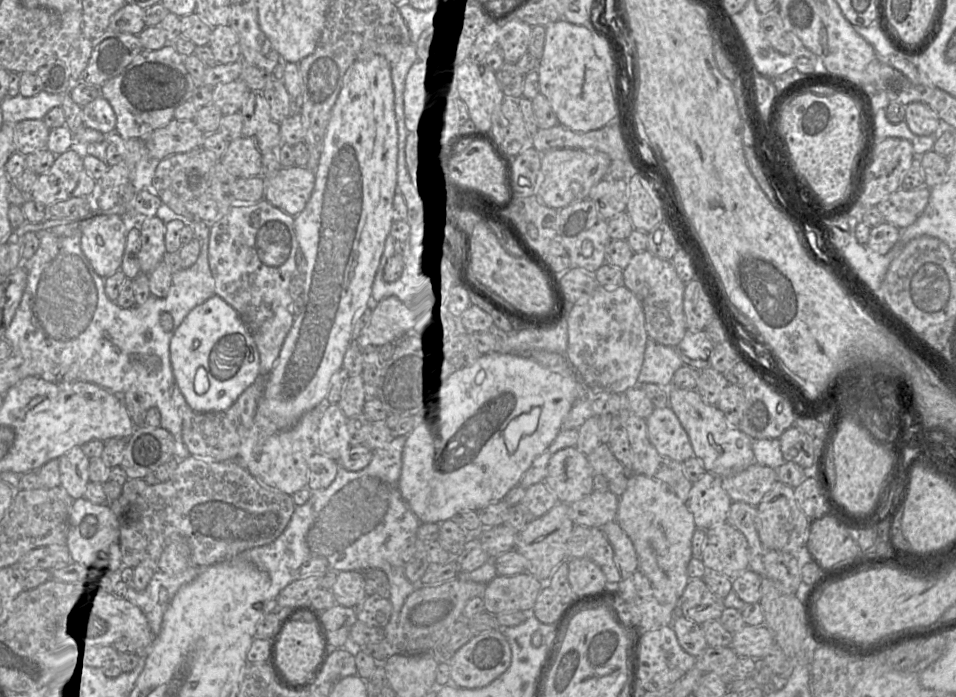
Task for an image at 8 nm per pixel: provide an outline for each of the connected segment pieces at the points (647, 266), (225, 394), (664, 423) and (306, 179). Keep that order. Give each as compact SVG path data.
M648 250L634 253L623 270L623 278L623 285L642 305L649 338L662 345L676 347L687 332L683 306L686 284L679 278L671 260L661 259Z
M214 294L193 308L170 341L170 361L176 383L195 412L223 412L258 378L260 357L248 327L238 313Z
M669 406L655 408L646 424L648 438L660 455L678 462L694 457L689 436Z
M306 166L281 167L265 178L264 199L291 216L297 216L306 207L315 185L315 172Z

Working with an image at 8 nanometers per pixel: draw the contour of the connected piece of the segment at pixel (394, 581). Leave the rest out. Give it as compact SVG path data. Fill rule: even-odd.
M398 436L396 438L393 438L390 442L388 442L386 445L384 445L381 448L378 448L373 451L372 458L370 463L363 469L358 471L349 471L345 468L339 466L337 475L333 482L325 489L319 489L319 490L311 490L311 496L308 499L308 501L300 506L295 505L295 510L292 514L292 517L285 528L285 530L281 533L280 536L278 536L273 542L270 544L260 546L260 547L254 547L253 549L247 550L240 555L238 555L239 559L244 559L256 567L258 567L260 570L266 572L270 577L270 587L266 591L266 612L269 611L270 607L276 603L276 600L280 594L280 592L291 582L302 579L308 575L315 575L315 574L325 574L328 572L341 572L341 571L364 571L367 569L380 569L385 572L387 575L388 581L389 581L389 587L390 587L390 597L389 600L392 604L392 612L391 617L389 619L388 624L385 626L385 638L384 638L384 646L385 651L387 653L387 656L390 657L395 654L395 635L398 625L398 619L400 615L400 611L403 607L404 602L406 601L407 597L415 590L417 589L417 586L420 584L414 584L410 582L406 576L405 576L405 566L406 564L402 560L402 551L405 548L405 546L408 544L408 542L416 537L416 532L418 527L420 526L420 521L416 517L416 515L411 511L411 509L408 507L407 503L404 501L404 499L401 496L400 490L399 490L399 479L401 475L402 470L402 453L403 448L406 442L407 436Z

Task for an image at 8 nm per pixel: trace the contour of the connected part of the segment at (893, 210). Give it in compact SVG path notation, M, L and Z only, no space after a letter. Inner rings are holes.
M927 186L914 190L899 189L882 200L877 208L884 221L904 229L912 225L924 212L930 197Z

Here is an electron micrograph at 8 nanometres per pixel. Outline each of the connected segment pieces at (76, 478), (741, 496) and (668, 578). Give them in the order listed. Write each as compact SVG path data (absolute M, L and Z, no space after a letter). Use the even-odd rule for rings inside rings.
M75 446L58 458L60 487L64 488L71 498L84 497L89 480L89 458L80 446Z
M752 463L746 469L723 478L723 488L732 501L757 507L777 481L777 469Z
M632 474L631 478L629 479L628 486L624 493L619 497L619 504L618 504L618 510L616 514L616 522L621 526L621 528L626 532L626 534L631 539L636 553L638 557L638 570L641 571L650 581L652 587L657 593L658 598L661 602L664 602L667 606L674 607L675 608L675 616L676 616L676 610L680 602L680 598L684 592L684 589L686 588L690 578L687 573L687 568L689 561L691 560L692 556L692 537L697 529L694 517L691 511L689 510L687 503L682 501L675 493L674 491L665 483L662 481L659 481L655 478L651 478L646 475L642 474Z

